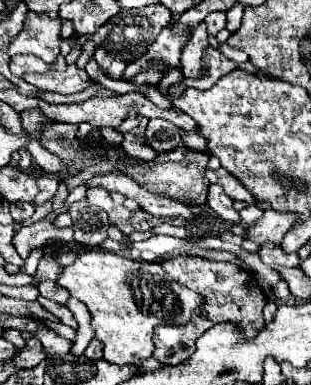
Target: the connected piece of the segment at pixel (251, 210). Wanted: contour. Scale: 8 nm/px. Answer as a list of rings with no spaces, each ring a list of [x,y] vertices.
[[[245,206],[239,214],[241,214],[241,222],[245,226],[251,226],[251,224],[255,224],[263,216],[263,210],[259,206]]]

